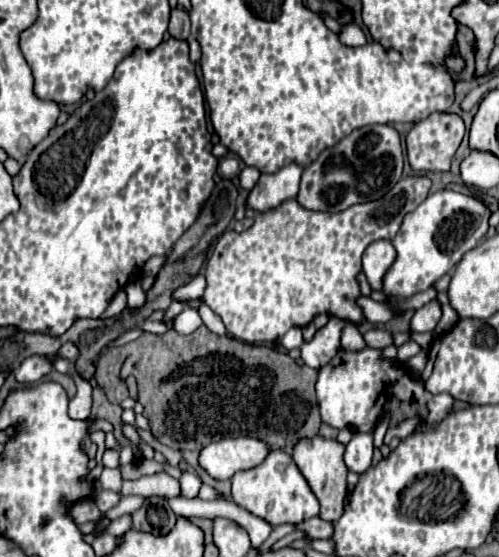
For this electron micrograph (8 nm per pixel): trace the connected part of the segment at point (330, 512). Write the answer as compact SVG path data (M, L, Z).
M320 434L312 436L312 440L300 440L294 446L294 462L298 466L298 470L302 472L302 476L306 478L306 482L310 484L312 492L316 494L318 502L320 502L320 518L334 522L340 518L342 508L344 508L344 496L346 496L346 474L348 468L344 464L344 444L340 444L338 440L332 438L322 438Z

